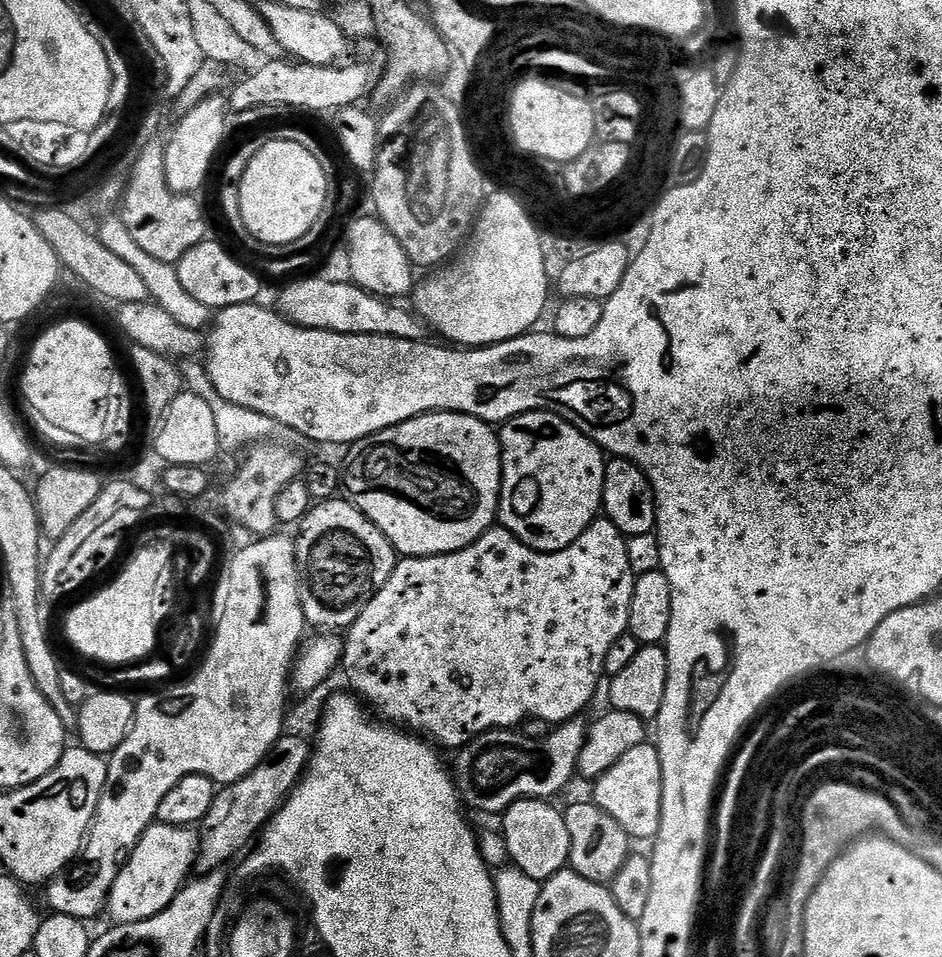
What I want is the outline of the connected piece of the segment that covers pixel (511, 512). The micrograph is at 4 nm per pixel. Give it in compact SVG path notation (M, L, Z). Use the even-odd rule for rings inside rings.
M553 412L515 416L502 425L498 435L502 462L499 523L536 552L561 552L601 515L605 453Z

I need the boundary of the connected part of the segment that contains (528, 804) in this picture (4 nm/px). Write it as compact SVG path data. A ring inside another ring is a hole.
M519 800L502 814L502 833L509 861L530 878L541 882L565 871L570 864L570 830L566 830L563 811L548 800Z

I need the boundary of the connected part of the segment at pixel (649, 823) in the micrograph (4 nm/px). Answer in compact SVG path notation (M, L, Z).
M645 742L622 754L622 758L618 758L606 774L598 777L594 788L594 803L606 810L606 814L610 814L610 818L626 830L629 838L636 842L648 842L656 837L662 818L662 762L655 743Z

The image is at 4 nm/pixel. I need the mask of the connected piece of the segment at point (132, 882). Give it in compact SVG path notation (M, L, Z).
M153 822L120 867L118 878L114 878L106 905L107 915L112 915L116 924L133 924L154 918L154 914L166 910L166 906L174 902L193 875L199 851L200 833L195 827L166 826Z

